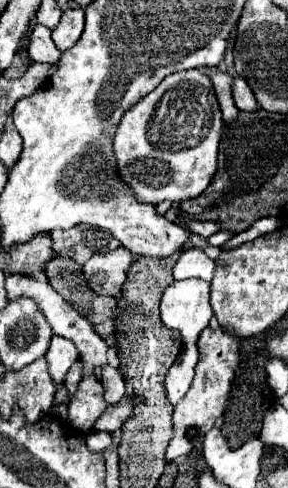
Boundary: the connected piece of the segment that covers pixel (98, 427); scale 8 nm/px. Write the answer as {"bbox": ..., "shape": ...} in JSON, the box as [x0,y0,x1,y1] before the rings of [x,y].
{"bbox":[93,395,133,433],"shape":[[[125,395],[121,399],[121,403],[117,403],[117,407],[107,407],[103,411],[103,415],[95,421],[93,429],[95,431],[109,431],[109,433],[119,431],[121,423],[129,417],[129,403],[133,403],[133,399],[129,399],[129,395]]]}

